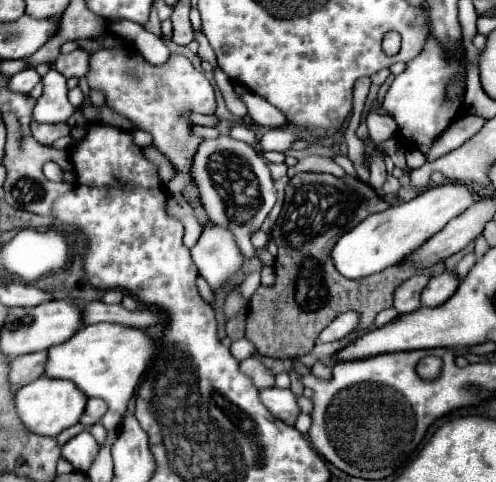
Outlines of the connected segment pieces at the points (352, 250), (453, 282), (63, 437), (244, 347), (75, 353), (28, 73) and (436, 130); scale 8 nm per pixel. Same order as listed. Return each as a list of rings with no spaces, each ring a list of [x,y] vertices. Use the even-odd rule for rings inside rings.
[[[442,184],[442,186],[428,188],[426,192],[422,192],[410,202],[396,204],[390,210],[370,214],[356,228],[346,232],[334,246],[332,258],[336,262],[336,268],[346,278],[366,278],[378,274],[384,268],[402,262],[406,254],[418,250],[422,242],[438,234],[452,218],[460,216],[472,204],[474,204],[474,192],[470,186]]]
[[[446,270],[440,276],[432,276],[428,286],[424,288],[424,292],[420,296],[420,304],[430,306],[430,308],[444,304],[456,292],[458,284],[460,284],[458,276],[454,272],[450,272],[450,270]]]
[[[76,424],[76,426],[66,428],[66,430],[58,436],[58,444],[60,444],[60,446],[64,446],[70,438],[74,438],[76,434],[80,434],[80,432],[84,432],[84,430],[88,430],[88,426],[84,426],[84,424]]]
[[[240,338],[240,340],[234,340],[234,342],[232,342],[230,352],[232,352],[232,356],[240,362],[240,360],[246,360],[246,358],[254,356],[256,346],[254,346],[254,344],[250,344],[246,338]]]
[[[106,322],[90,324],[80,328],[64,344],[58,344],[48,350],[46,376],[72,380],[90,398],[96,396],[106,400],[108,402],[106,430],[116,430],[122,422],[130,398],[134,396],[142,380],[142,372],[148,368],[152,356],[154,356],[154,342],[144,330],[120,324],[106,324]]]
[[[28,68],[28,70],[22,70],[18,74],[14,74],[8,82],[8,90],[12,92],[18,92],[18,94],[30,94],[30,90],[40,82],[40,76],[34,68]]]
[[[428,38],[426,50],[420,58],[414,58],[406,64],[406,70],[398,74],[382,102],[382,108],[392,114],[398,124],[398,134],[402,140],[424,146],[432,144],[458,116],[454,110],[446,110],[446,102],[442,102],[442,90],[446,90],[446,82],[450,82],[450,74],[454,74],[454,62],[446,62],[446,54],[438,50],[438,42]]]

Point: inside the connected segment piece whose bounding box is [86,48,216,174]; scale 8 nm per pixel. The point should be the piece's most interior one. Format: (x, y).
(156, 99)

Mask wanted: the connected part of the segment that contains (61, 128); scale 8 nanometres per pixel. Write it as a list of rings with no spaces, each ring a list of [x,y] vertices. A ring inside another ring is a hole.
[[[32,122],[32,132],[34,132],[34,138],[38,142],[50,146],[54,140],[58,140],[62,136],[68,136],[70,128],[64,122],[58,122],[58,124],[38,124],[38,122]]]

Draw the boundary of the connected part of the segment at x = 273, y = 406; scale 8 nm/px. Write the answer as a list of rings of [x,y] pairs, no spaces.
[[[272,388],[272,390],[260,390],[260,398],[266,404],[266,408],[282,422],[286,424],[294,424],[298,414],[300,414],[300,406],[296,402],[296,394],[292,390],[280,390],[280,388]]]

